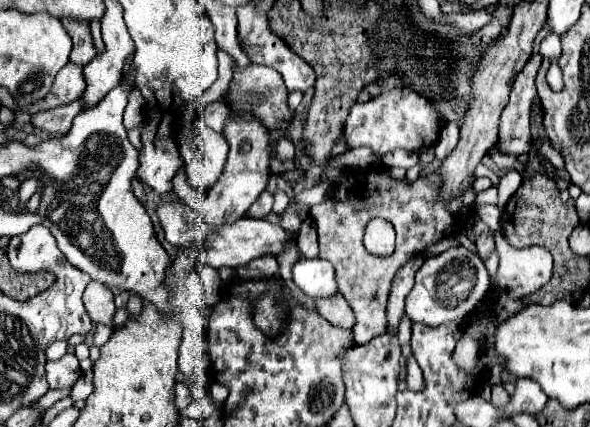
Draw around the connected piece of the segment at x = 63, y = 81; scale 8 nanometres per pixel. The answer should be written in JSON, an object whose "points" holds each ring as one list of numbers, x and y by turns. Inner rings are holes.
{"points":[[67,63,67,65,57,73,51,91,49,91,41,101,29,105,27,111,29,111,29,115,35,115,35,113,39,113,39,111,47,111,47,109,53,109,53,107,57,107,57,105,67,105,69,101,75,101,77,97,81,97,83,91,85,91,83,67,81,67,81,65]]}

